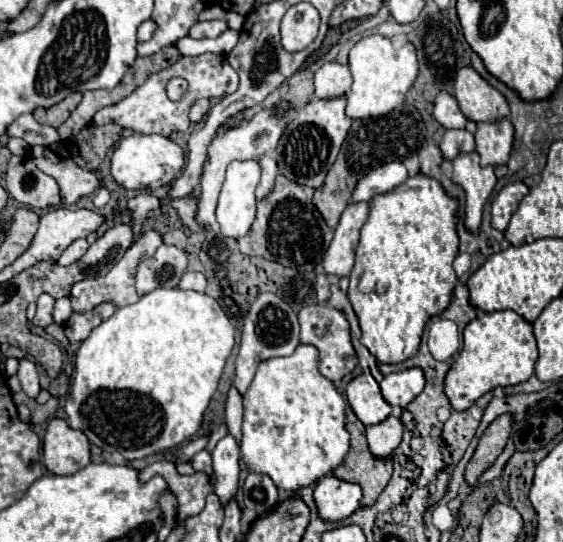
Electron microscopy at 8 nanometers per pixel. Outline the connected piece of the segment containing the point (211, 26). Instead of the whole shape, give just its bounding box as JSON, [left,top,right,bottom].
[189,21,227,39]

